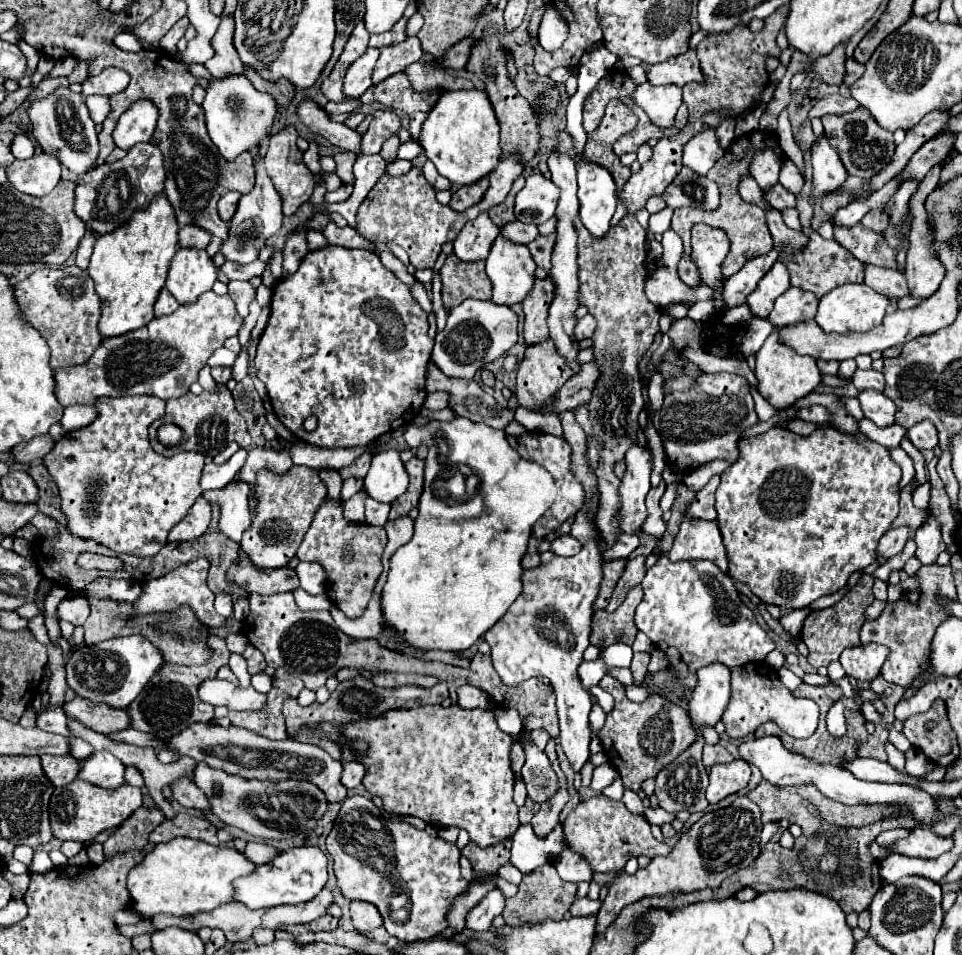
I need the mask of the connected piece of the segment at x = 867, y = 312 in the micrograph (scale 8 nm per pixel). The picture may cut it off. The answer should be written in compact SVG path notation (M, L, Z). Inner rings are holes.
M866 284L836 286L834 290L830 290L828 294L824 294L820 298L818 312L816 312L814 320L818 322L818 326L824 332L868 332L870 328L882 324L888 304L890 304L890 300L886 296L874 292Z

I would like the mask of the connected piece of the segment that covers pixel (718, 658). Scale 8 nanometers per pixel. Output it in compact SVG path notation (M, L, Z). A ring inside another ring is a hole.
M662 556L646 572L642 588L644 600L636 608L636 628L666 654L666 670L674 674L676 682L670 694L666 694L662 688L646 690L630 686L626 688L626 696L634 702L642 702L648 696L658 694L668 702L678 704L684 692L696 686L698 668L714 662L720 662L728 668L744 666L748 662L764 660L766 654L776 648L766 630L756 622L754 612L740 602L732 578L720 572L716 564L706 560L674 564Z

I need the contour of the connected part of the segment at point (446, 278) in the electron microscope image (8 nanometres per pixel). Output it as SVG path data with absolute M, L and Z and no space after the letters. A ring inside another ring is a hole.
M448 254L444 266L440 268L442 276L442 302L450 310L466 298L490 300L492 288L484 270L484 262L462 262L454 254Z

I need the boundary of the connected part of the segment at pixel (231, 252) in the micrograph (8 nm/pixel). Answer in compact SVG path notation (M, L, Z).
M264 136L260 140L260 146L258 146L258 156L260 156L260 162L254 162L254 170L256 170L256 186L250 194L244 194L238 202L238 210L230 222L230 236L228 240L222 244L222 254L226 256L226 260L232 260L232 262L238 262L238 264L250 264L252 260L258 258L258 252L260 248L266 244L266 240L280 230L282 226L282 202L280 202L280 196L278 192L274 192L274 186L270 182L270 178L266 176L266 168L264 168L264 156L266 156L266 150L268 150L268 136Z

